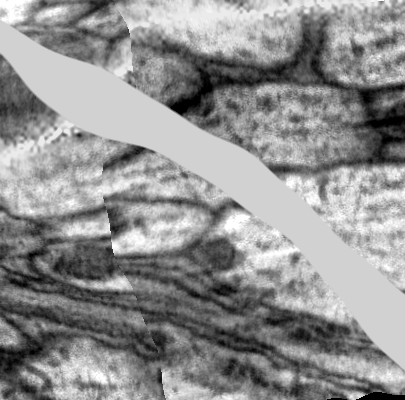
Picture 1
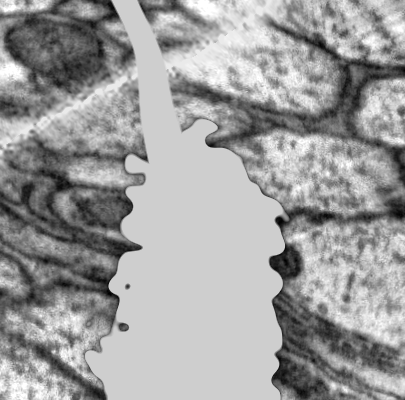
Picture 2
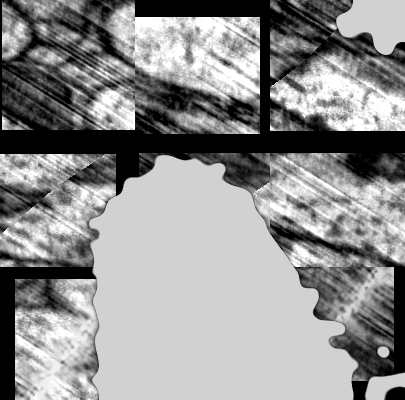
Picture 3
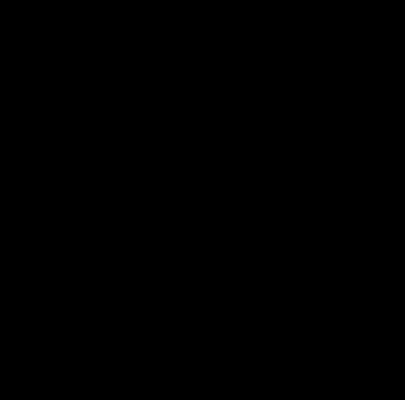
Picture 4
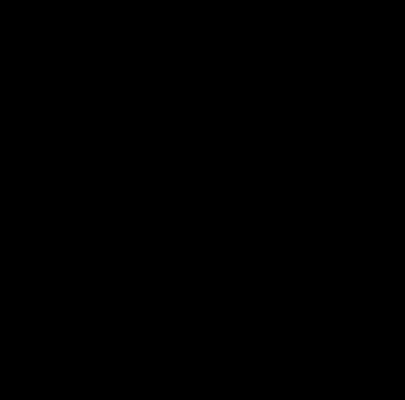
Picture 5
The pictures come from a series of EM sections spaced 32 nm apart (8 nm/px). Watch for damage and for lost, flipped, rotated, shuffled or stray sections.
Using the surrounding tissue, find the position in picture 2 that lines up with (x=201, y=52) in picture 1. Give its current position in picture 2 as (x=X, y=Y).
(x=257, y=103)

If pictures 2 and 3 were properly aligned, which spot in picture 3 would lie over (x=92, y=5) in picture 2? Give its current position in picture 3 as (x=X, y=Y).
(x=62, y=51)

